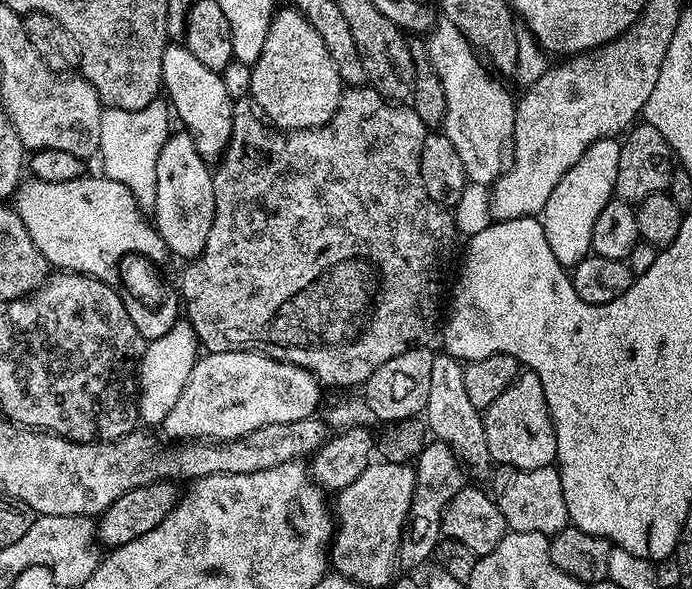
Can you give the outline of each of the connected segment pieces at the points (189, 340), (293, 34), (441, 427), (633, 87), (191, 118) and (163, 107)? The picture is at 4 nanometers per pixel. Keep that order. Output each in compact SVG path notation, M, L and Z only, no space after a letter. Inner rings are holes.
M178 322L162 338L147 341L144 356L138 365L138 416L148 424L163 425L166 414L170 414L174 402L190 378L190 370L196 368L198 341L192 325Z
M295 6L281 7L272 18L269 32L265 40L265 46L261 56L255 64L251 65L252 86L251 99L255 107L264 111L264 116L276 128L288 128L287 130L299 130L302 128L321 128L323 124L329 124L340 108L340 97L346 91L346 85L340 79L338 66L327 48L323 35L309 22Z
M447 354L433 355L430 366L430 394L426 409L426 424L435 439L446 442L456 451L461 465L469 469L472 467L476 472L484 472L488 464L493 463L486 446L484 417L481 409L476 408L474 403L470 402L463 376L464 364L461 361Z
M607 45L591 54L578 54L562 63L564 64L558 68L546 69L529 86L528 93L521 100L519 97L515 101L512 163L508 165L507 172L490 188L492 215L496 220L513 220L543 213L546 202L553 199L558 182L564 177L566 170L573 168L594 142L627 133L630 126L637 123L654 91L652 84L648 84L648 72L644 72L644 80L628 80L632 72L616 72L616 68L620 68L620 60L616 60L616 52L612 52L612 48Z
M169 42L162 54L162 85L171 111L181 120L203 160L216 162L223 157L232 137L232 113L234 97L226 90L224 77L219 72L207 69L194 58L184 42Z
M157 102L146 106L142 110L118 110L117 108L104 108L100 114L100 151L98 153L98 161L102 167L103 175L114 182L122 182L122 186L126 186L126 190L130 190L130 194L134 194L134 198L139 202L141 209L152 210L156 206L156 187L158 186L158 154L162 154L162 146L168 141L170 129L168 129L168 116L170 120L170 108L167 103Z

